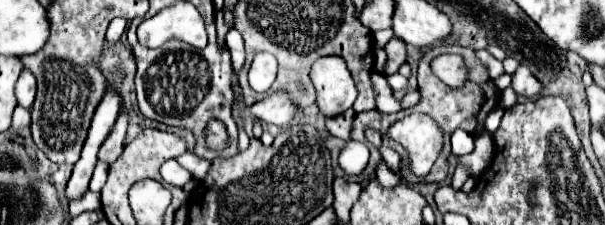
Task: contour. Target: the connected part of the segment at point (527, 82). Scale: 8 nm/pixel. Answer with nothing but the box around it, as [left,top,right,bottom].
[512,66,542,98]

